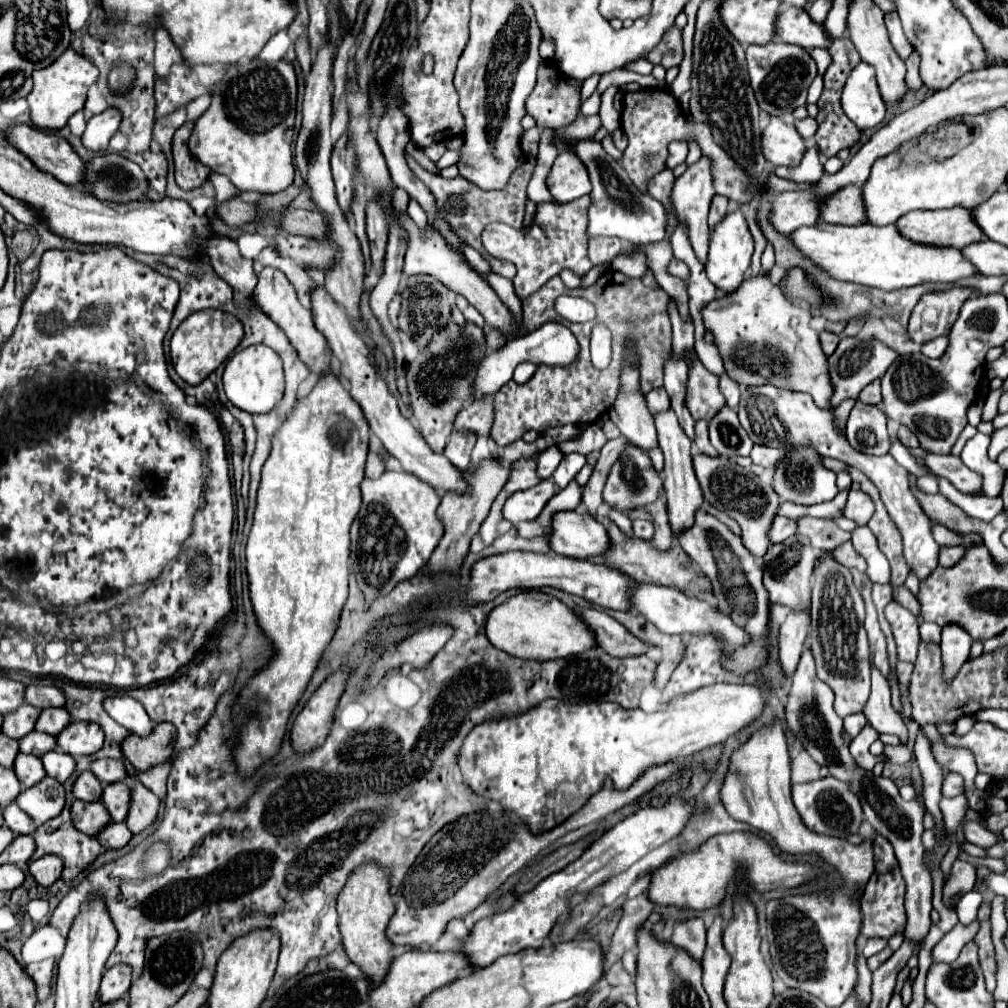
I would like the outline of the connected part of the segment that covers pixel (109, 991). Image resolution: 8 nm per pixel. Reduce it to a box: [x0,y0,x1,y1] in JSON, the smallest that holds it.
[99,964,133,1002]

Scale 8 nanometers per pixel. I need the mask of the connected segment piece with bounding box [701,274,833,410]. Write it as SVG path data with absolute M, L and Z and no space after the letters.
M759 274L757 278L747 278L741 284L741 290L733 294L733 302L723 302L723 296L711 300L703 310L703 324L705 330L713 334L713 344L717 346L725 372L739 384L745 386L761 386L761 384L773 384L779 388L789 388L795 392L807 392L813 396L815 404L823 410L831 410L831 396L833 396L833 384L829 378L829 356L825 356L819 334L809 326L811 312L809 308L793 306L785 300L779 286L773 286L767 274Z

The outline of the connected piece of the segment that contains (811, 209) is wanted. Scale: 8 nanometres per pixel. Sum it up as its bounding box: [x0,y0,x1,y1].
[769,192,817,234]

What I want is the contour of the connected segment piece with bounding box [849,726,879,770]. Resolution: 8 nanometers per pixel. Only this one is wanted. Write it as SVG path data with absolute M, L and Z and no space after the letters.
M865 726L851 742L851 750L853 750L853 756L855 758L869 758L869 770L877 764L877 758L869 754L869 746L879 738L879 732L873 728L873 726Z

